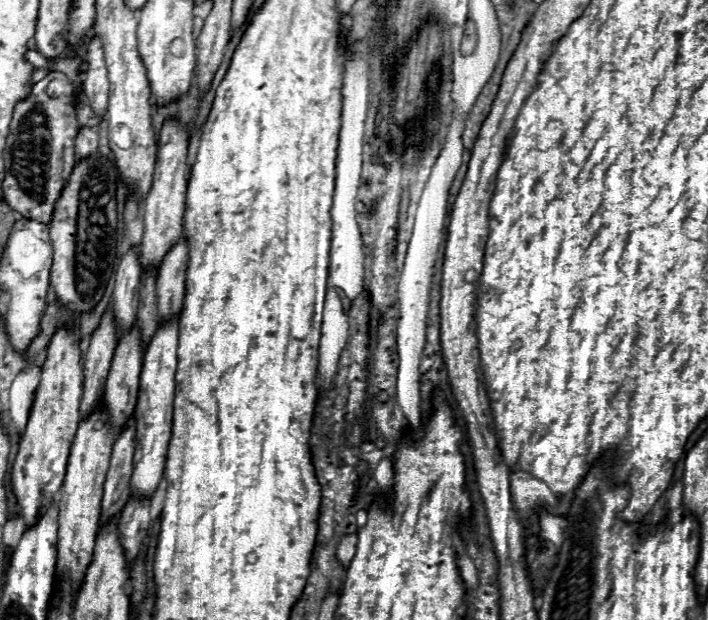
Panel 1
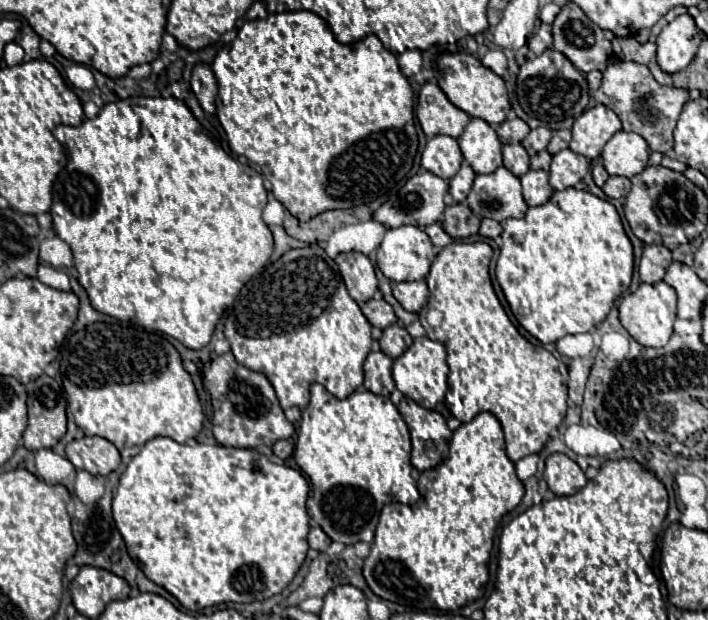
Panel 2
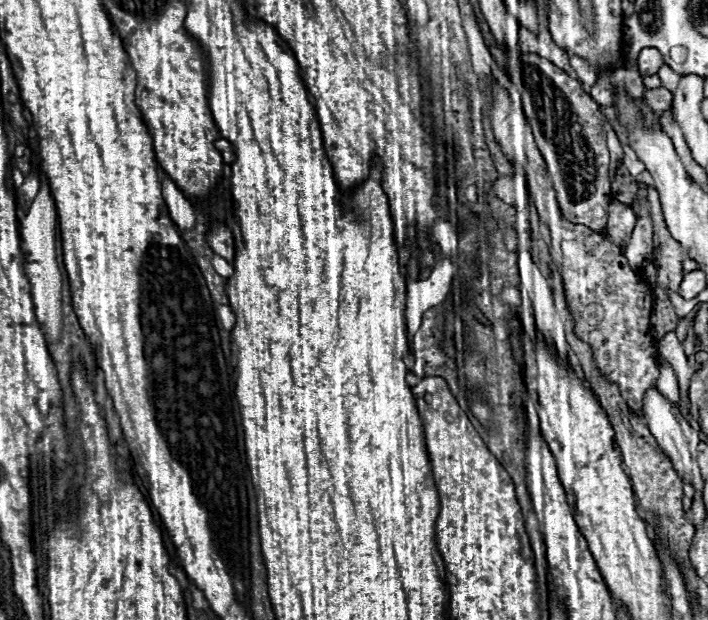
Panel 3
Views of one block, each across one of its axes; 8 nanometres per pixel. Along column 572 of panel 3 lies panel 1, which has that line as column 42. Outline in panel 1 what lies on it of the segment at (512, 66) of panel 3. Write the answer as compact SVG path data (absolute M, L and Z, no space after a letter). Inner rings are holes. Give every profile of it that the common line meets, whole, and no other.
M60 72L46 74L34 84L30 96L16 104L10 134L4 150L4 196L12 210L20 216L52 222L54 204L62 196L62 190L74 170L74 140L76 140L76 102L70 82Z

